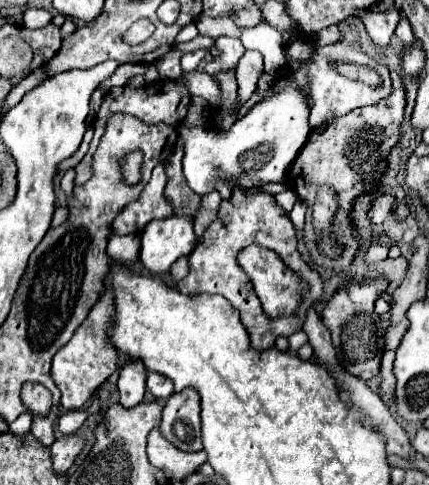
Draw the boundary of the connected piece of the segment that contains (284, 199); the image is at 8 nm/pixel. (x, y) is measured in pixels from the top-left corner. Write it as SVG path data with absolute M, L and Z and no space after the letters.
M286 190L286 192L282 192L282 194L276 194L276 200L278 200L278 204L280 204L286 212L290 212L292 206L294 206L294 202L298 200L298 196L296 196L292 190Z

